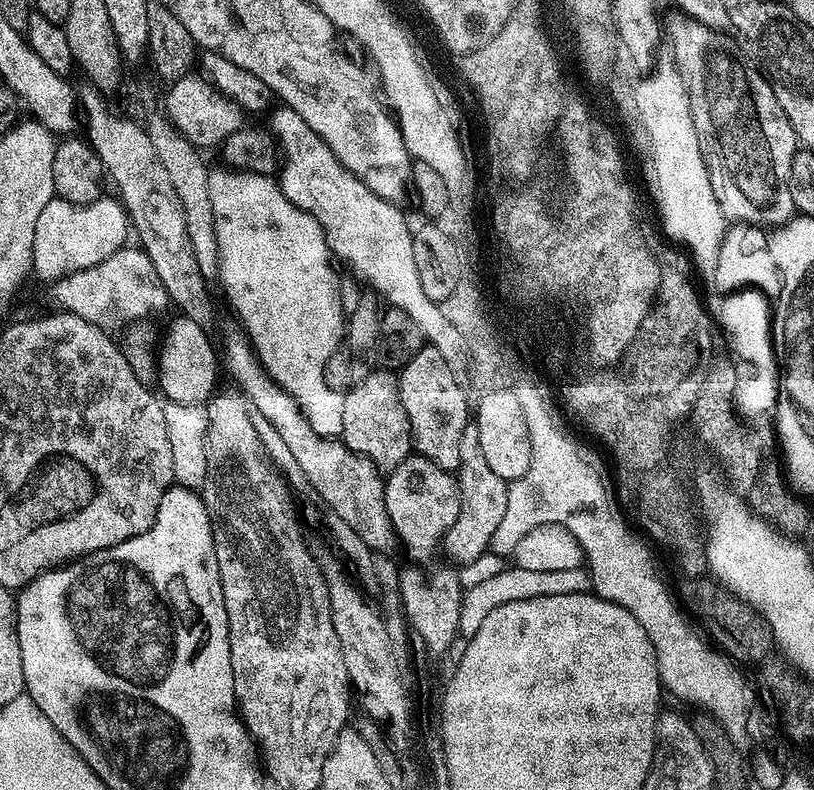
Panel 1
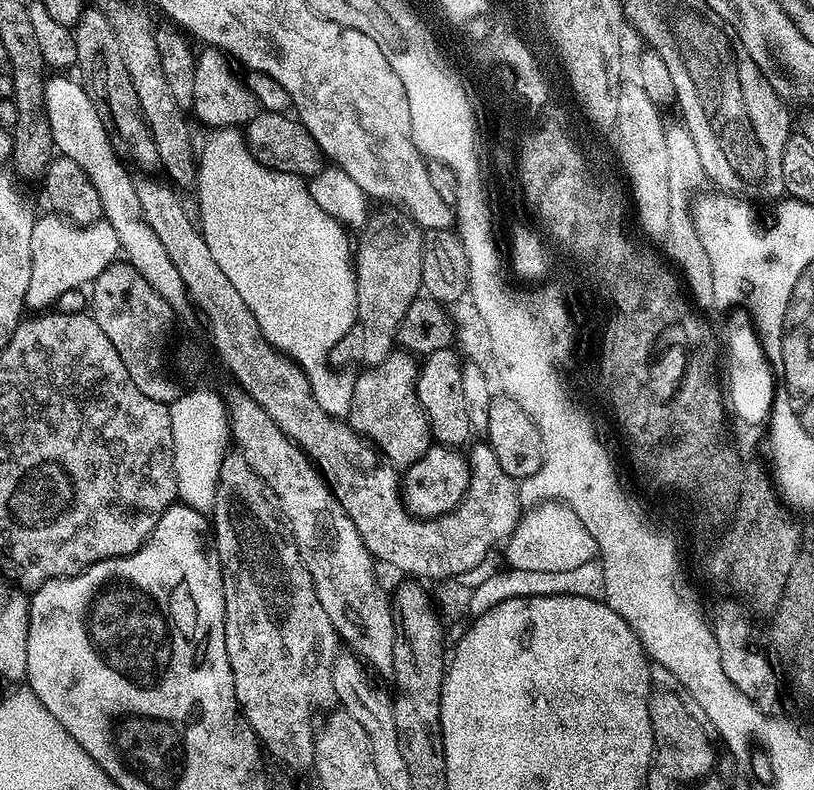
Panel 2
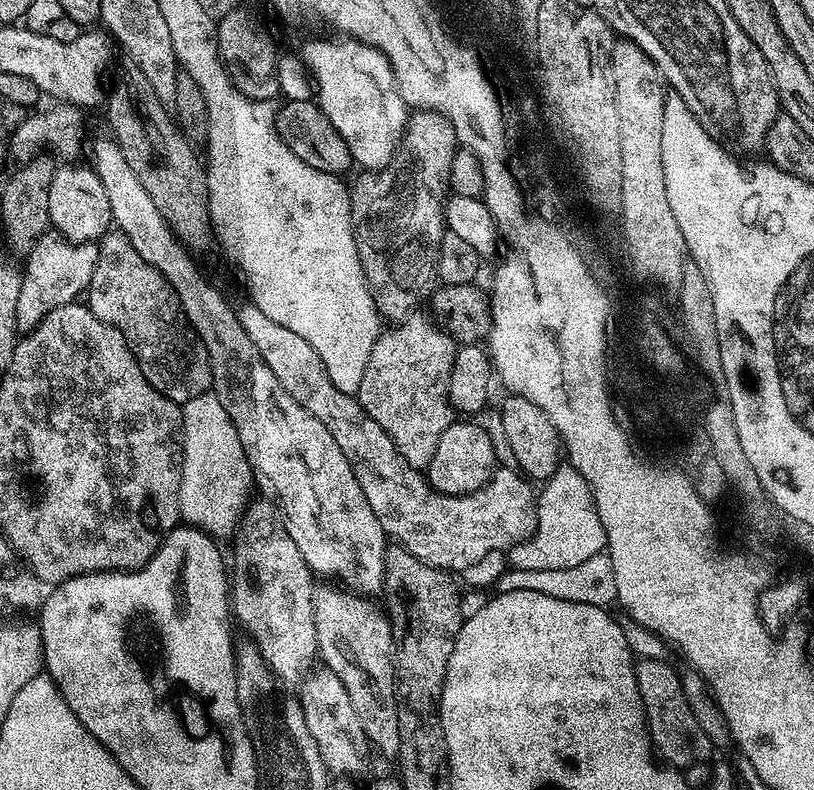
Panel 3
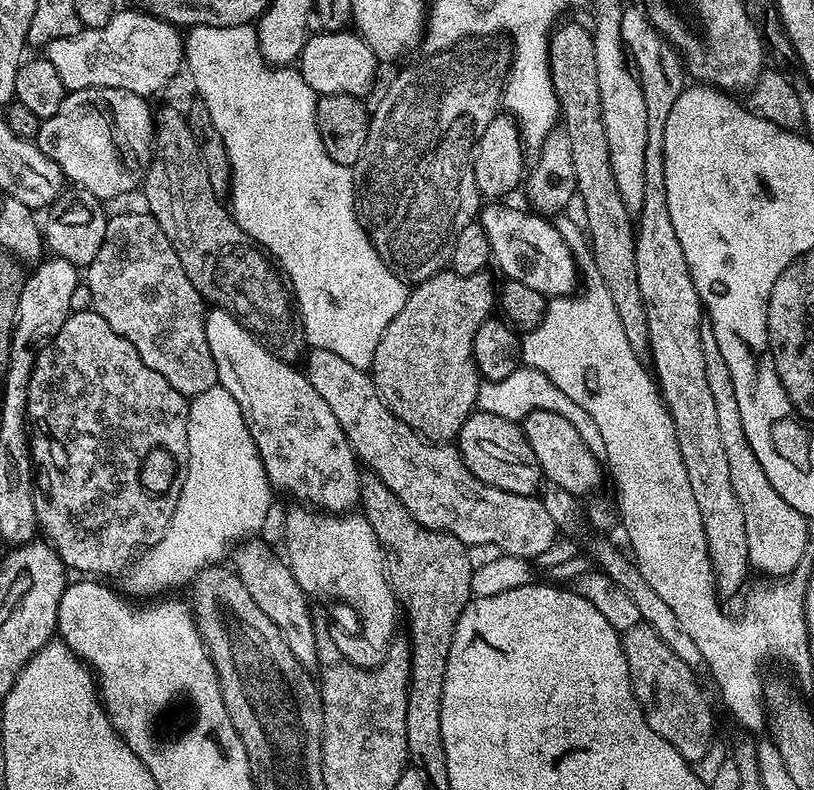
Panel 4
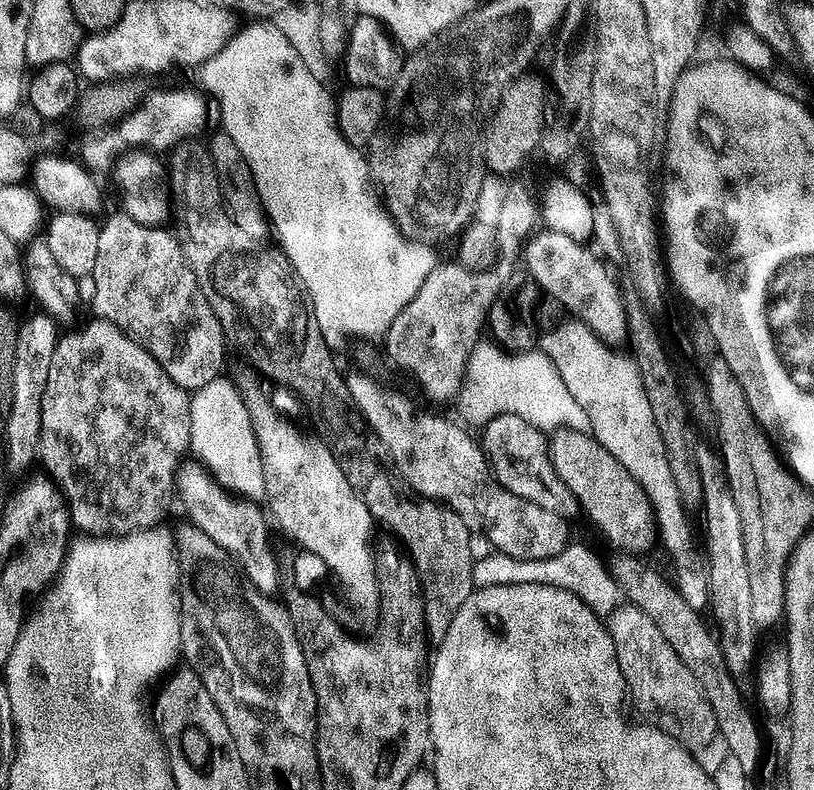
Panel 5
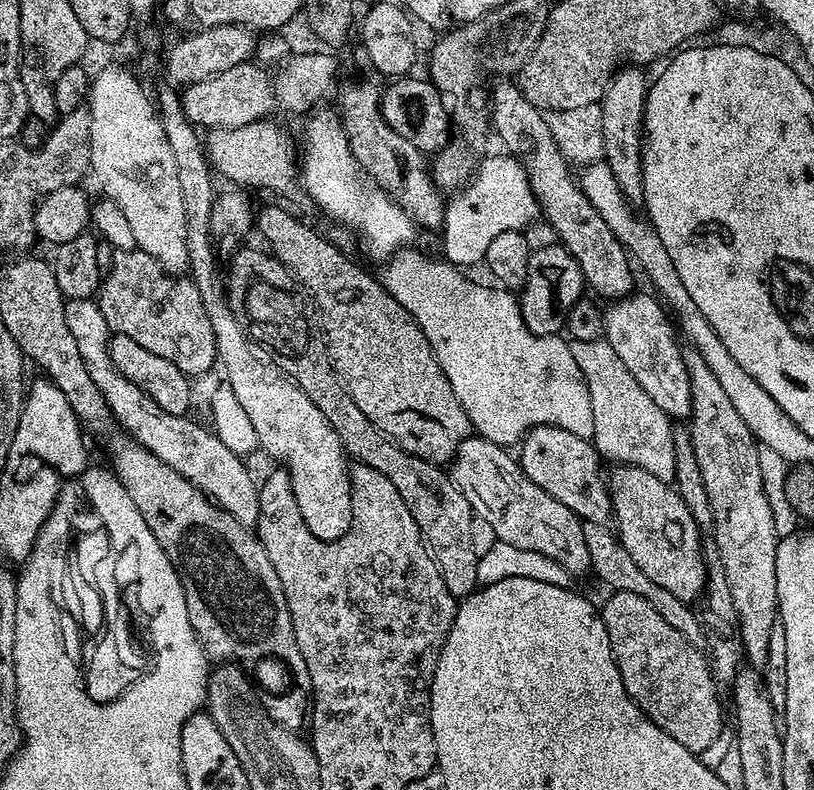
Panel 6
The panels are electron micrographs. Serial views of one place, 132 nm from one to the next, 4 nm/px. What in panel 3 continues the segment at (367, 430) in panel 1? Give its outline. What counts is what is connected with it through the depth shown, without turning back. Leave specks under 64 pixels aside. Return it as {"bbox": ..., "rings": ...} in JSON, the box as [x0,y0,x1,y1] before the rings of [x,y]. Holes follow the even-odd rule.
{"bbox":[356,314,458,469],"rings":[[[409,314],[392,329],[381,331],[379,338],[374,342],[374,350],[370,350],[370,362],[366,362],[366,370],[362,374],[362,386],[358,386],[356,399],[359,400],[362,410],[394,442],[394,446],[406,458],[410,466],[427,469],[430,458],[434,458],[434,450],[438,450],[438,442],[442,434],[454,422],[454,409],[448,396],[450,376],[454,366],[454,358],[458,347],[457,341],[447,331],[432,332],[432,324],[420,314]]]}

